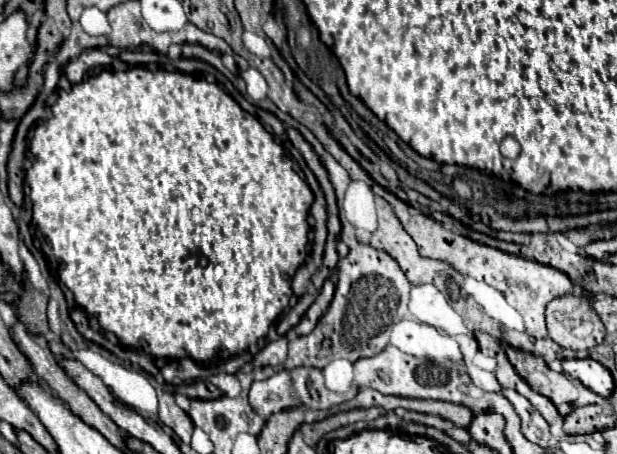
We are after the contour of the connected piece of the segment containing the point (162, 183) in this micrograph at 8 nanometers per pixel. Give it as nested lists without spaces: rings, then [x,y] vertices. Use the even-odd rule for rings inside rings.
[[[134,66],[134,68],[128,68],[124,72],[110,72],[110,70],[102,70],[100,74],[96,76],[90,76],[78,84],[72,86],[70,92],[60,92],[58,94],[58,100],[56,104],[50,108],[50,118],[40,122],[34,130],[34,138],[32,138],[32,148],[30,148],[30,162],[32,162],[32,168],[26,172],[26,182],[30,186],[30,200],[32,200],[32,222],[36,226],[36,232],[40,236],[40,242],[42,242],[42,252],[46,254],[48,262],[58,270],[58,278],[60,282],[70,288],[70,292],[74,294],[74,300],[80,308],[84,308],[84,312],[88,314],[88,318],[94,318],[98,320],[98,324],[106,330],[106,332],[112,332],[116,334],[116,338],[120,340],[120,344],[124,346],[130,346],[130,348],[142,348],[146,354],[154,356],[154,358],[192,358],[194,362],[206,362],[206,360],[216,360],[216,362],[222,362],[222,360],[228,360],[232,356],[236,356],[238,352],[244,352],[248,346],[256,344],[260,338],[266,336],[268,328],[272,326],[272,322],[290,306],[290,296],[292,296],[292,278],[296,274],[296,270],[300,268],[300,264],[304,262],[306,258],[306,244],[308,244],[308,212],[310,212],[310,206],[312,206],[312,190],[308,188],[306,180],[302,180],[296,170],[294,170],[294,162],[292,158],[286,158],[286,152],[284,148],[274,140],[274,134],[268,132],[260,120],[256,116],[250,116],[248,112],[244,112],[238,102],[228,96],[220,86],[216,84],[210,84],[206,82],[204,78],[196,78],[192,74],[184,74],[184,72],[166,72],[166,70],[148,70],[146,66]]]

